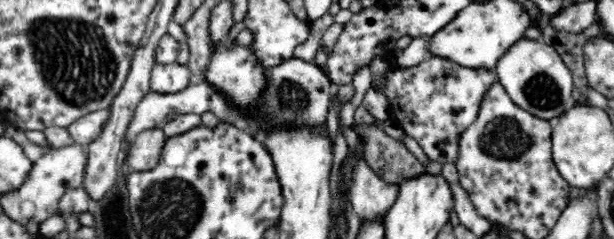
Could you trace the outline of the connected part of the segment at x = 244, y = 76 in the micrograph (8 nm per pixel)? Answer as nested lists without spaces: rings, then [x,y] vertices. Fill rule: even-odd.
[[[233,42],[231,47],[217,45],[217,49],[212,50],[211,65],[207,67],[205,80],[224,95],[228,95],[228,99],[242,109],[249,109],[249,103],[257,101],[263,93],[263,87],[267,84],[266,70],[258,63],[258,57],[251,50],[251,47],[241,47]]]

